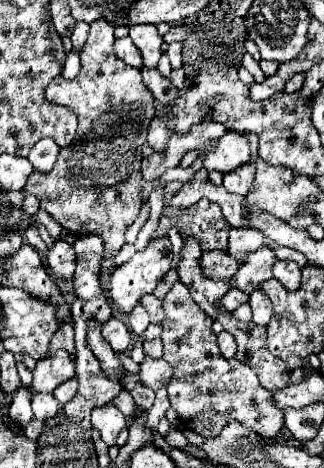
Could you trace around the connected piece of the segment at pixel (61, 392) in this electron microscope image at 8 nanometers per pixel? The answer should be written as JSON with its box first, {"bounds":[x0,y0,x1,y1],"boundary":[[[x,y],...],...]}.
{"bounds":[54,379,78,405],"boundary":[[[70,379],[70,381],[62,383],[62,385],[54,391],[54,397],[60,401],[60,405],[66,405],[66,403],[74,397],[76,391],[78,391],[78,381],[76,381],[76,379]]]}

